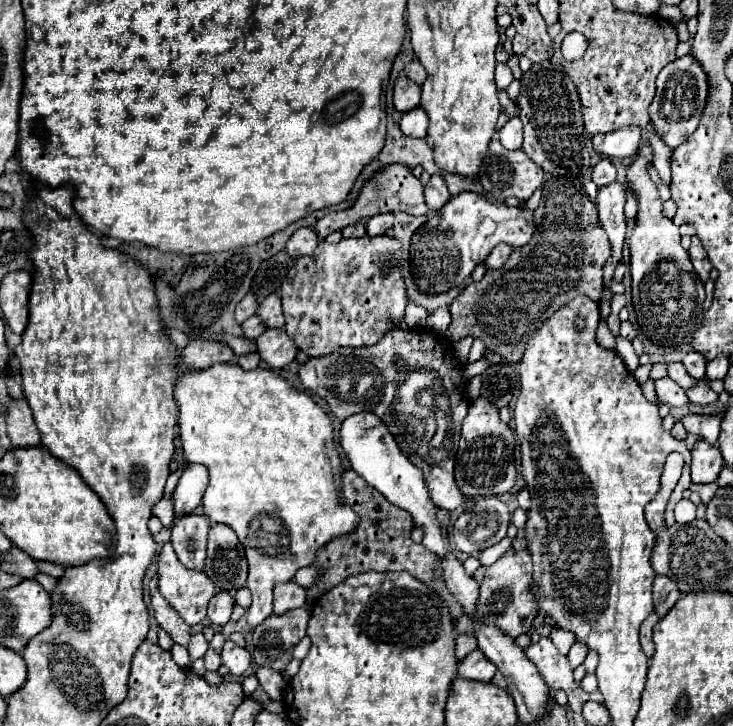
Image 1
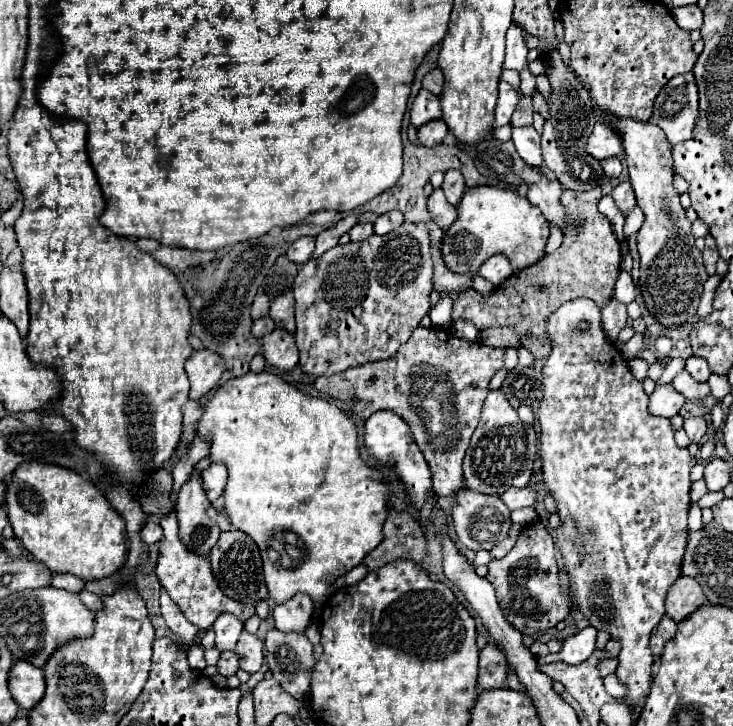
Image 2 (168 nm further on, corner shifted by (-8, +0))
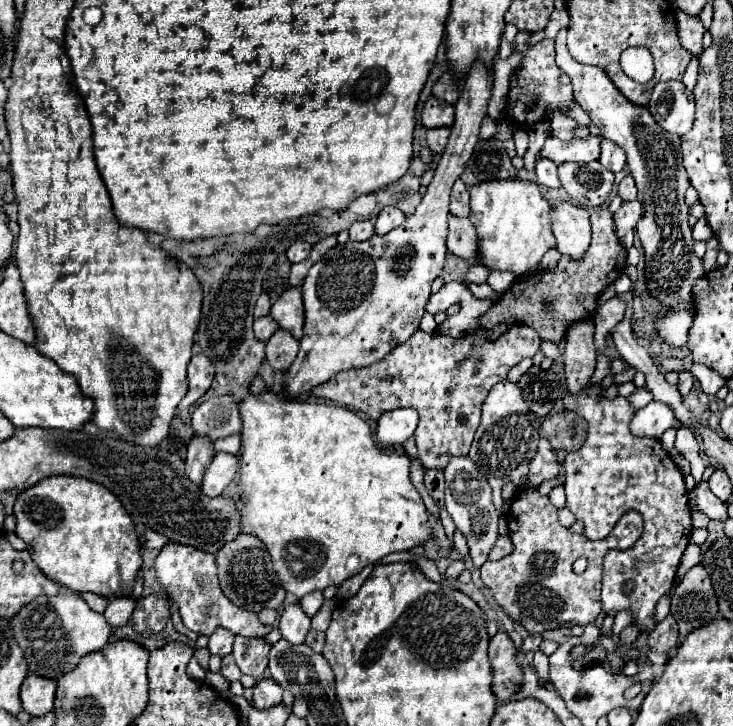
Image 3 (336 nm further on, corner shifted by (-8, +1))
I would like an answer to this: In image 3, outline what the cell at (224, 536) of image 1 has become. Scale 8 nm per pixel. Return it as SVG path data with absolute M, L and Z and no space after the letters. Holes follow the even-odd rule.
M250 534L238 536L234 542L224 544L224 548L216 554L218 564L218 578L220 588L226 598L230 598L236 606L260 612L264 608L280 608L284 602L284 586L280 584L280 578L274 572L272 560L268 556L268 550L262 540Z

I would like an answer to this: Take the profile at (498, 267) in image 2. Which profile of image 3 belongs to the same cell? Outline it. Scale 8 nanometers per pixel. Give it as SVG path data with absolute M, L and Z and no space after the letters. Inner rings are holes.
M470 266L470 270L466 272L464 276L464 282L470 284L470 282L476 282L476 284L482 284L486 278L488 278L490 270L486 266Z

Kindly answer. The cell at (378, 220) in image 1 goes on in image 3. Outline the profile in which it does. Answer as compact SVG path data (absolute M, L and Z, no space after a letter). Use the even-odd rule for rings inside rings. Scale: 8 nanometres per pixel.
M386 206L386 208L382 208L380 214L376 216L376 224L374 224L374 226L376 226L376 234L386 234L386 232L398 228L404 220L406 220L406 216L404 216L398 208Z

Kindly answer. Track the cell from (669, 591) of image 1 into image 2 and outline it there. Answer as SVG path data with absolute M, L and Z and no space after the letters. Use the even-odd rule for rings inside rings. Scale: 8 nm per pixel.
M680 575L672 583L672 589L668 589L666 593L666 613L676 621L686 619L692 611L696 611L704 603L706 597L702 593L702 587L698 585L696 579L690 577Z

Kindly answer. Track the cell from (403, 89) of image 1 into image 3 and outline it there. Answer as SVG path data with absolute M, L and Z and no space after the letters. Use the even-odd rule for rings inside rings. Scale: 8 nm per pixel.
M428 98L428 102L422 108L422 124L426 128L442 128L442 126L452 126L454 124L454 106L438 100L438 98Z

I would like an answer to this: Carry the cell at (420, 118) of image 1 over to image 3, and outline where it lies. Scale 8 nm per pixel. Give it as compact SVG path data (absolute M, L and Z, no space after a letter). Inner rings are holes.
M436 128L436 130L426 132L426 144L434 156L440 156L444 152L448 136L450 136L450 128Z

